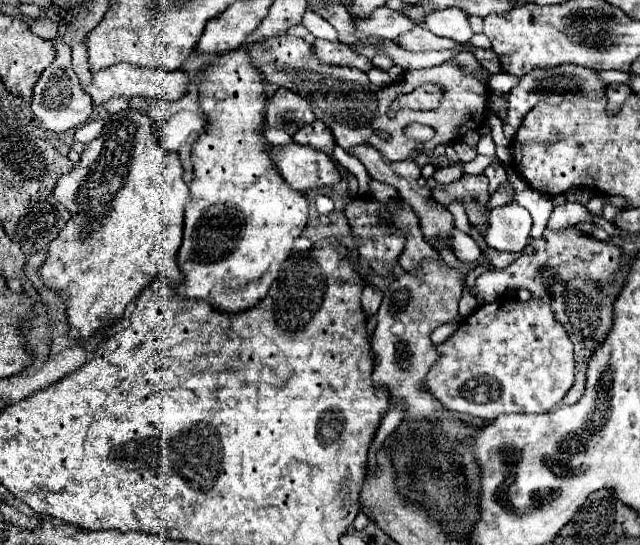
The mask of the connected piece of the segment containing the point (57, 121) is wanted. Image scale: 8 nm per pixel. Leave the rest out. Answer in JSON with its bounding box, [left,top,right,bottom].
[30,39,92,133]

